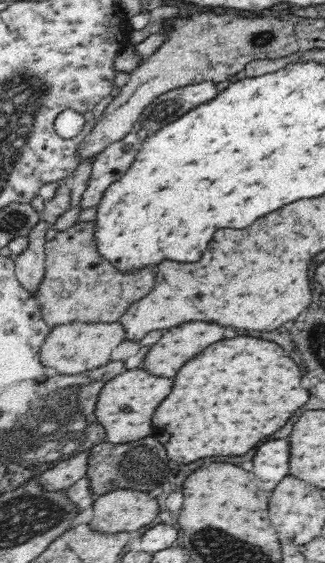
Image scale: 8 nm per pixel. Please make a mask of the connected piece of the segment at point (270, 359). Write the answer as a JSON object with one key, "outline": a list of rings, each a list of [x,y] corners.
{"outline":[[[254,337],[222,339],[180,369],[172,393],[154,413],[152,435],[166,447],[168,457],[178,463],[192,463],[216,455],[244,455],[284,427],[292,413],[306,405],[308,391],[300,387],[300,377],[300,369],[278,343]]]}

